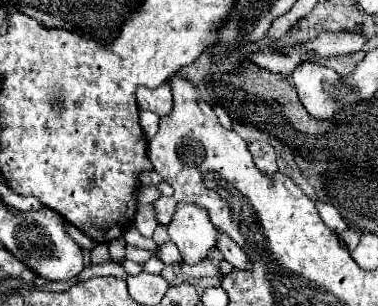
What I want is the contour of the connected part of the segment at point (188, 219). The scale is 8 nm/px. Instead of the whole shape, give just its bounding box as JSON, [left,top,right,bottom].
[169,204,217,264]

